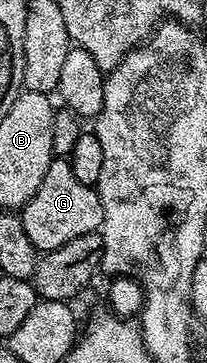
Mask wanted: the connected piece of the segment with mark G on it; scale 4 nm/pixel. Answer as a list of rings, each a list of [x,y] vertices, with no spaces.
[[[53,159],[49,171],[45,171],[45,179],[41,179],[41,187],[37,187],[37,195],[23,206],[21,216],[25,235],[29,235],[33,247],[44,254],[65,247],[65,243],[81,235],[96,232],[103,223],[103,208],[98,188],[81,183],[81,179],[73,175],[70,160]]]

